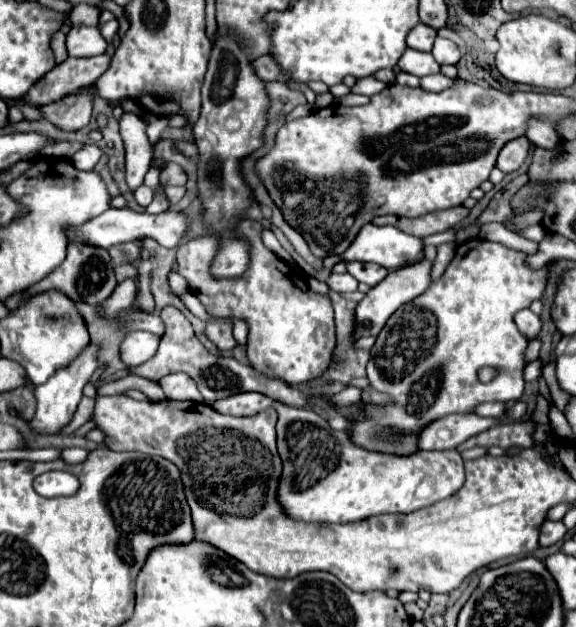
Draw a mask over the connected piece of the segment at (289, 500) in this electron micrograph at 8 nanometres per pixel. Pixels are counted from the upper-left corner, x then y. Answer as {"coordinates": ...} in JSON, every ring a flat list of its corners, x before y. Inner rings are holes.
{"coordinates":[[172,373,168,377,160,379,160,385,166,393,166,399,200,401,208,407,216,409,218,413,245,417,254,415,261,408,274,407,278,411,278,453,284,465,284,475,278,489,278,501,282,503,284,511,298,521,308,523,348,523,348,521,360,521,366,517,374,517,380,513,412,513,416,509,434,505,446,497,452,497,464,483,464,463,458,453,458,449,444,449,444,451,416,451,410,455,392,455,392,453,376,453,362,449,352,443,348,433,334,431,328,421,324,421,320,415,310,413,306,409,294,409,284,403,272,401,266,395,260,393,240,393,231,395,228,399,220,401,204,401,194,381,190,381,185,373],[432,485,432,493,426,497,424,489]]}

